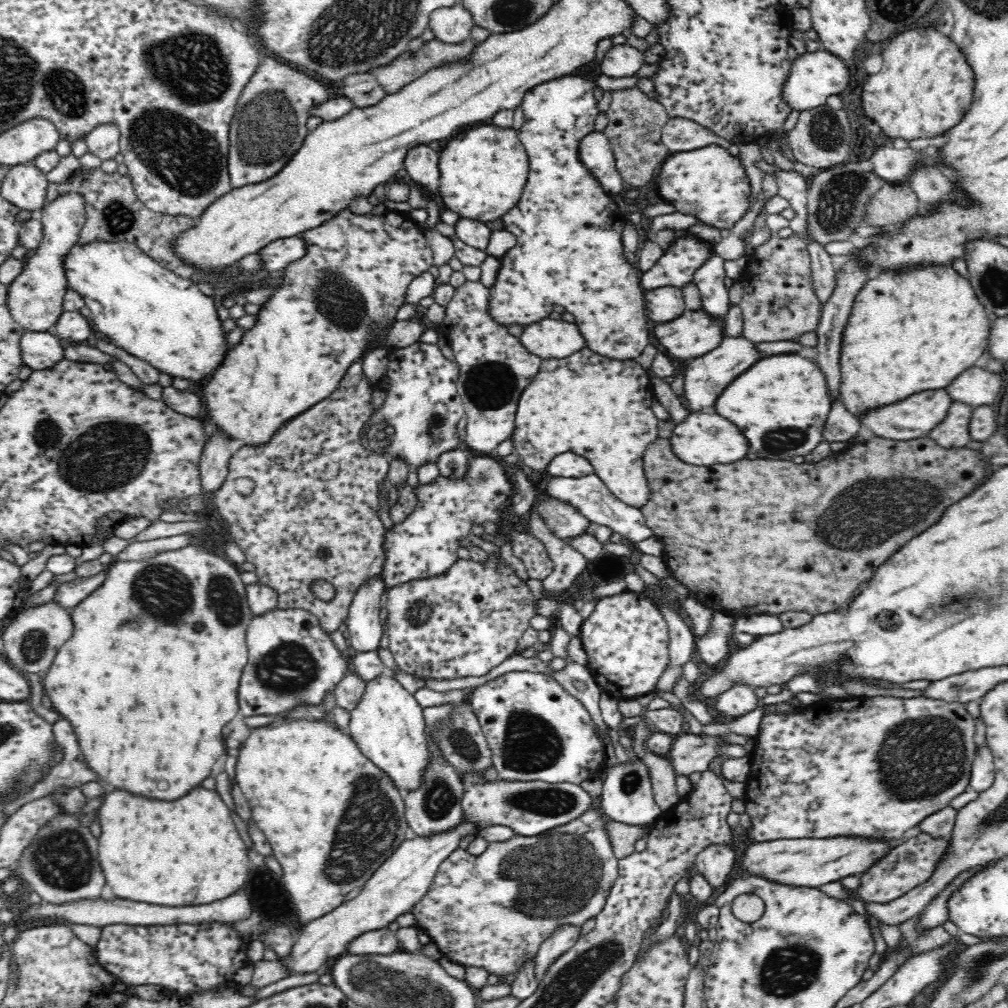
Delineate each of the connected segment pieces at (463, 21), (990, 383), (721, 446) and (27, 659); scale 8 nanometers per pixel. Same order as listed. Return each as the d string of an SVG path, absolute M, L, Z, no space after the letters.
M462 3L433 10L429 27L434 38L447 45L462 44L470 38L474 19Z
M980 362L964 370L945 389L952 400L976 407L991 405L1000 394L1000 386L1000 374L988 372Z
M690 412L672 429L669 441L674 454L682 462L694 466L733 463L742 460L747 452L750 452L748 439L742 436L742 431L716 412L712 414Z
M56 601L40 604L40 606L27 606L13 615L11 625L3 632L5 660L11 667L23 674L44 675L51 667L58 650L73 633L69 610L62 608Z

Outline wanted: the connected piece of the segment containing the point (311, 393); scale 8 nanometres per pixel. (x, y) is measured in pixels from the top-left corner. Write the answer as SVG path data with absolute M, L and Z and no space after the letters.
M346 207L329 221L316 228L306 230L305 233L300 235L305 239L306 254L300 260L291 262L285 268L284 273L278 276L281 279L281 285L276 288L274 294L266 302L261 304L260 313L257 315L258 322L243 334L241 341L237 345L230 348L222 364L217 369L214 369L211 374L212 377L208 380L208 384L206 384L204 392L202 392L203 400L206 402L204 409L208 410L208 418L210 418L211 422L226 437L244 440L245 445L266 444L282 425L297 417L301 412L308 410L311 406L318 404L321 400L328 398L338 388L338 382L342 380L342 376L346 374L346 370L350 368L350 365L360 361L368 352L368 346L372 342L372 339L370 339L372 325L378 325L383 329L391 323L395 323L396 313L404 305L410 282L435 265L432 260L429 237L422 235L420 226L414 223L414 220L408 214L387 211L382 214L355 214L352 213L350 207Z

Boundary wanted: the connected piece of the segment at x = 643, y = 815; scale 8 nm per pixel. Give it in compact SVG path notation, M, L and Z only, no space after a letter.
M640 755L607 768L603 781L601 810L608 819L630 826L652 824L662 813L653 798L653 788L646 763Z

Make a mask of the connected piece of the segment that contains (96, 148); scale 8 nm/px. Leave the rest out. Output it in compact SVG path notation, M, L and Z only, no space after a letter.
M114 123L101 124L84 137L88 151L98 156L102 162L114 159L116 154L121 152L120 133L118 125Z

